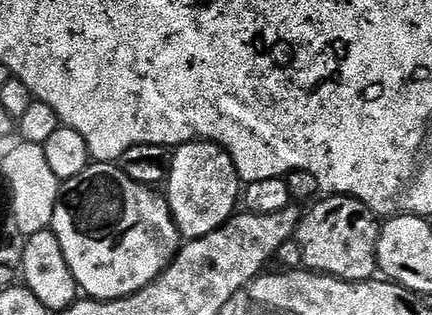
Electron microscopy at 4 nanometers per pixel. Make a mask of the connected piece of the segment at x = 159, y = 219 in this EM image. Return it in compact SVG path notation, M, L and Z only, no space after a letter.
M93 161L78 177L63 180L50 229L58 237L58 245L62 245L66 265L70 265L70 273L74 273L77 288L89 299L121 299L138 293L138 289L153 283L168 268L182 246L167 202L153 188L130 181L116 163Z

